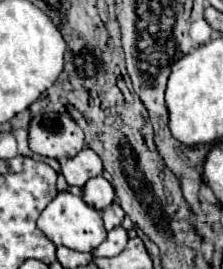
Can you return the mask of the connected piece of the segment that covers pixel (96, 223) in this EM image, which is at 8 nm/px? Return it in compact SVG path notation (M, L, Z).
M59 192L57 198L41 212L37 226L55 246L67 246L79 252L93 252L107 238L101 214L87 206L81 196L71 192Z

